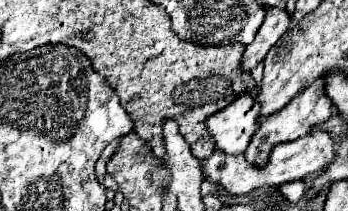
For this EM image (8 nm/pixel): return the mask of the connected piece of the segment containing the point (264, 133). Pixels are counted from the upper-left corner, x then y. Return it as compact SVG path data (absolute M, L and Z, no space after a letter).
M318 79L316 83L312 83L310 87L306 87L298 97L294 97L286 107L282 107L280 111L262 117L260 119L260 129L254 133L248 149L246 149L246 159L248 163L254 163L256 167L264 167L268 163L270 151L278 145L278 143L286 143L286 141L294 141L300 139L302 135L306 135L306 131L312 129L312 125L326 121L332 115L332 103L324 93L324 81Z

